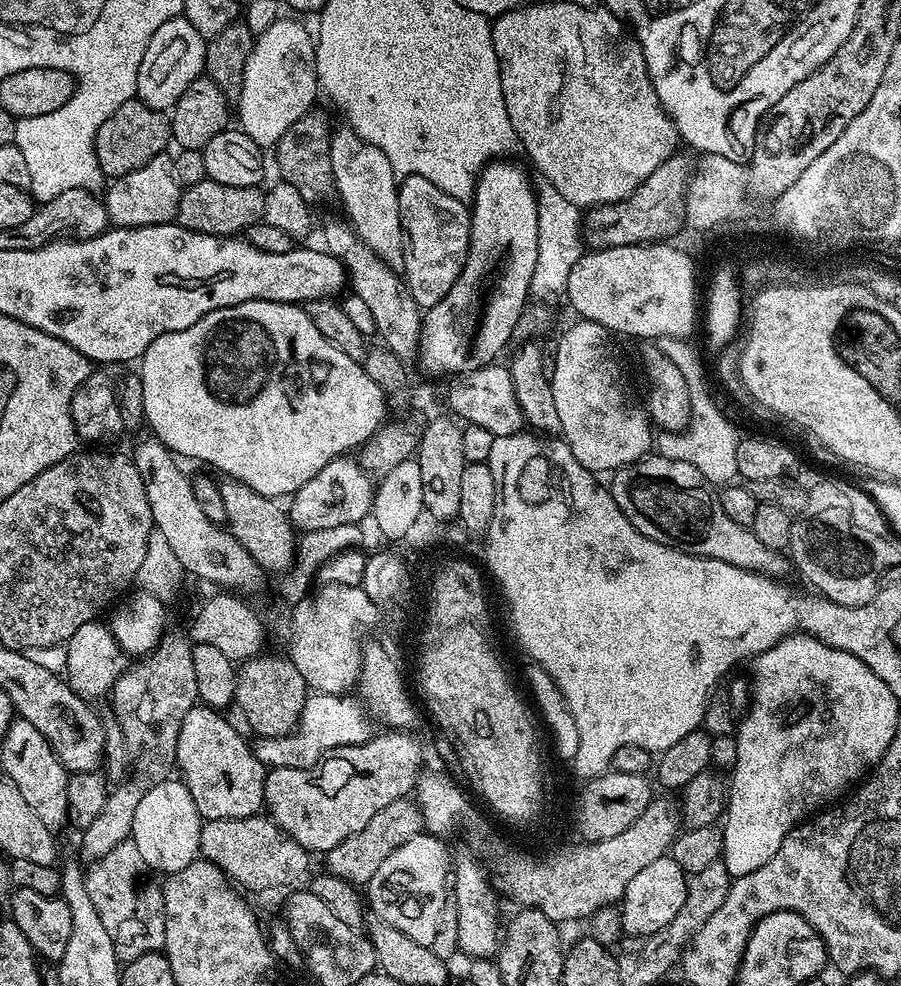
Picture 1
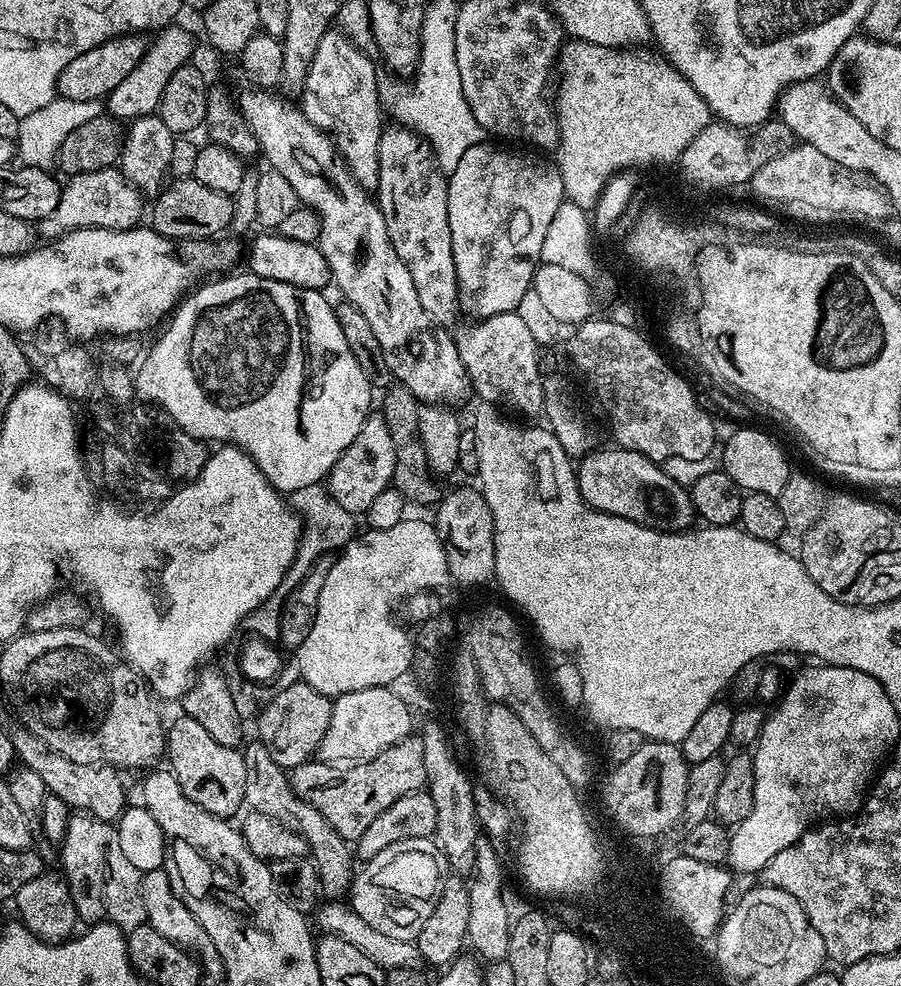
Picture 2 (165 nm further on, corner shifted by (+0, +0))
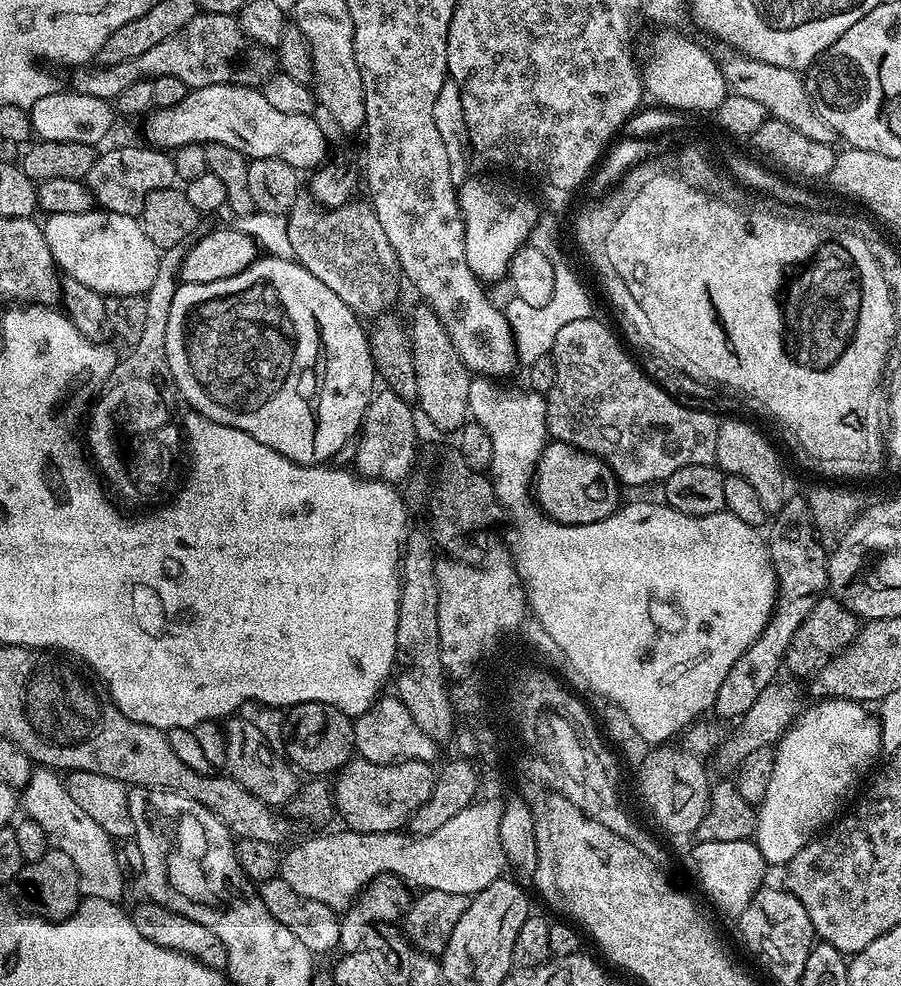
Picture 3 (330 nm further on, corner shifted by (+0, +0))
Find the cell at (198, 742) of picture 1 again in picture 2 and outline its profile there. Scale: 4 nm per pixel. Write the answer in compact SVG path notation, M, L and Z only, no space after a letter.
M183 714L177 716L177 720L166 728L166 760L172 763L170 771L178 786L182 786L182 794L210 814L232 818L244 804L246 762L243 751L214 742L194 718Z

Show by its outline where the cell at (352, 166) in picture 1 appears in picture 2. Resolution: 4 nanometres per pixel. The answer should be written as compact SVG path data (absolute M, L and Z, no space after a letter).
M339 30L325 32L314 50L298 104L308 121L332 137L341 160L358 183L365 190L375 190L378 186L378 142L386 120L380 103L381 81L376 80L376 68L364 51Z

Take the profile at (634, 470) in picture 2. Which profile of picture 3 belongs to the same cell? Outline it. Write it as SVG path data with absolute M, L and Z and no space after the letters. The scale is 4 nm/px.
M552 440L534 461L534 500L545 516L560 524L593 524L610 518L621 507L622 485L610 466L597 456Z

